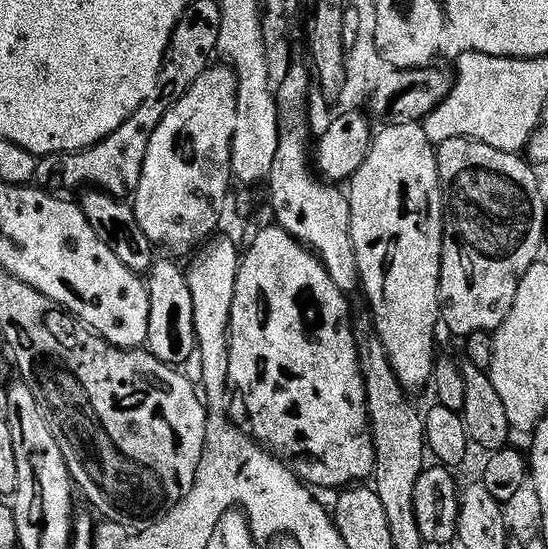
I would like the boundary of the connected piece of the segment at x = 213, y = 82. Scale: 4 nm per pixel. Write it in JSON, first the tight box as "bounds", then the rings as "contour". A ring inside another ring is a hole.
{"bounds":[133,66,238,252],"contour":[[[208,66],[207,71],[201,73],[195,84],[169,109],[169,113],[165,113],[145,153],[145,165],[133,196],[133,206],[137,225],[141,225],[145,237],[159,249],[168,247],[171,251],[194,252],[204,240],[214,236],[227,190],[233,184],[231,142],[237,129],[238,79],[230,67],[215,66]]]}

